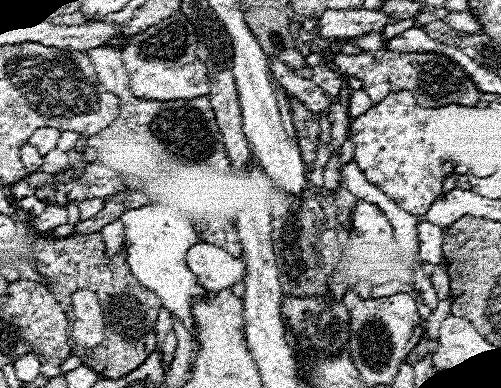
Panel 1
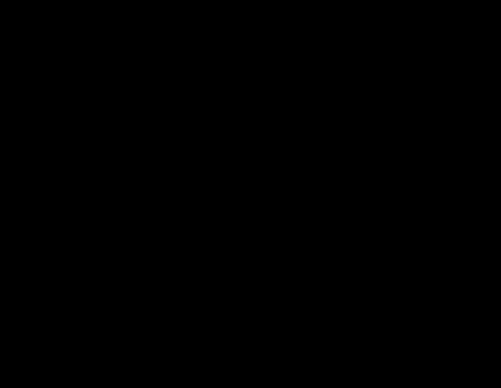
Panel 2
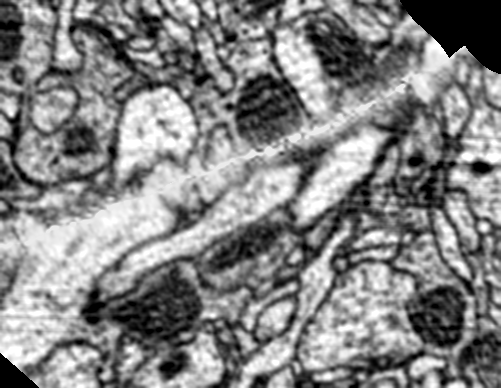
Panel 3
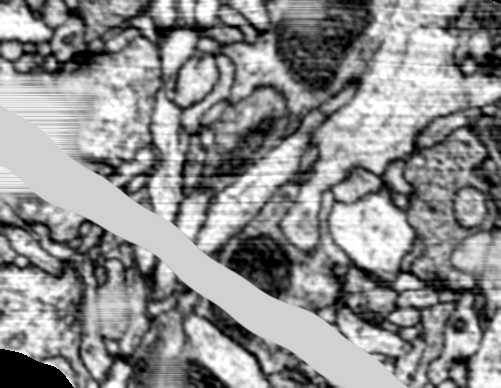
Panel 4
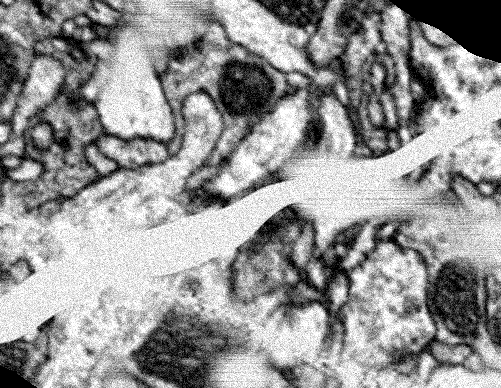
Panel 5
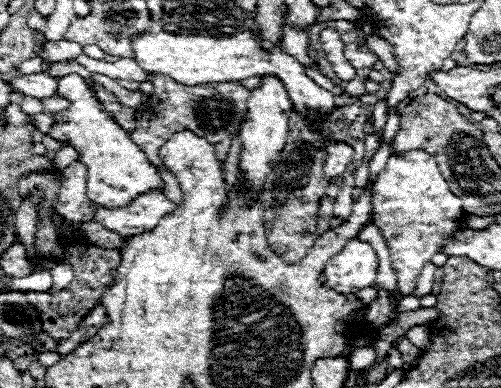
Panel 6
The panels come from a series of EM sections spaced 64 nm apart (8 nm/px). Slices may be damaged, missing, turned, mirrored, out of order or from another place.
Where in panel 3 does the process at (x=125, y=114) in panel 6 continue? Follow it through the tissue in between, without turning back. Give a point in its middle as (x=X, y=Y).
(x=180, y=80)

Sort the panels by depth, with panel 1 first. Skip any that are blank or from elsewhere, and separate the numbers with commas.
1, 3, 4, 5, 6

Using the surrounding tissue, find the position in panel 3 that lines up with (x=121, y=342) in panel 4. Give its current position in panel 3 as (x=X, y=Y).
(x=421, y=108)

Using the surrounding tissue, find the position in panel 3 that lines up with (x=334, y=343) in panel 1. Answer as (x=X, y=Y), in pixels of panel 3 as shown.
(x=158, y=328)

